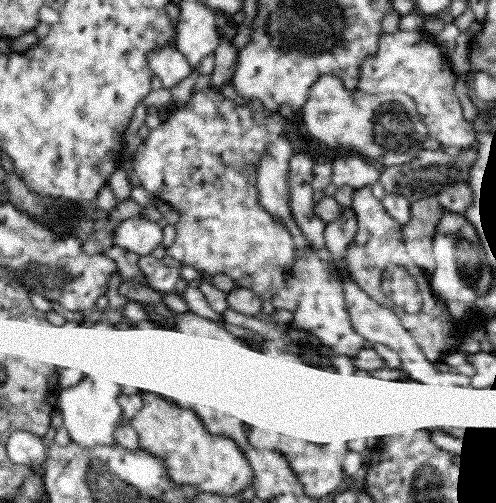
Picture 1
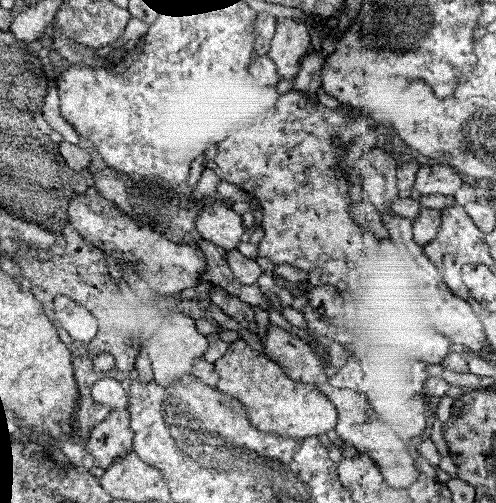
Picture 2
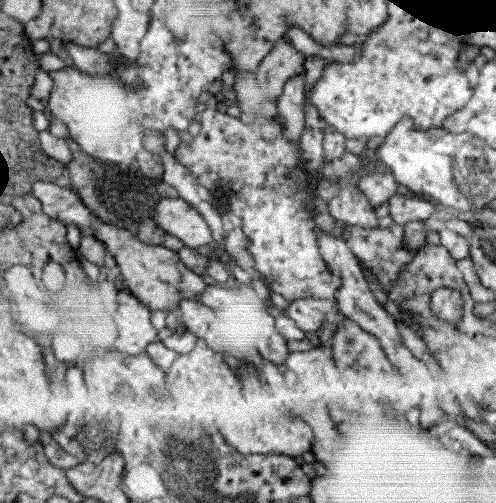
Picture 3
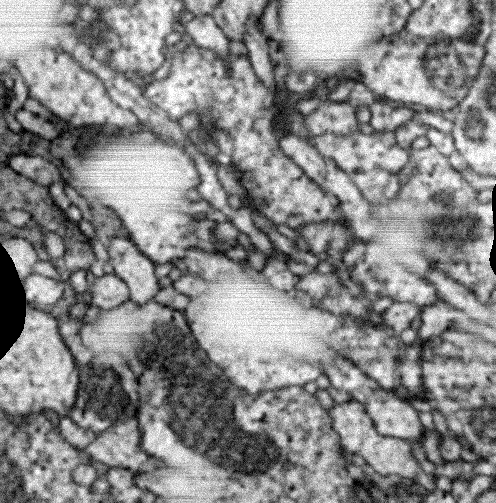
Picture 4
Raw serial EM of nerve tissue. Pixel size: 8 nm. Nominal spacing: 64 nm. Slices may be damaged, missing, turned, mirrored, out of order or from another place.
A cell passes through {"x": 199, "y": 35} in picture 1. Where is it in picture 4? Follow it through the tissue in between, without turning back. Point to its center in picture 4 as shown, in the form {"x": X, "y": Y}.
{"x": 246, "y": 3}

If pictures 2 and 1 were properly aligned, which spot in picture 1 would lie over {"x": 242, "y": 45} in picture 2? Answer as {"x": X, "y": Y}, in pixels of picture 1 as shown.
{"x": 151, "y": 43}

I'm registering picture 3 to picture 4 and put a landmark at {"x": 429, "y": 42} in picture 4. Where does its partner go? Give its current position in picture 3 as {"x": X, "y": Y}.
{"x": 460, "y": 146}

